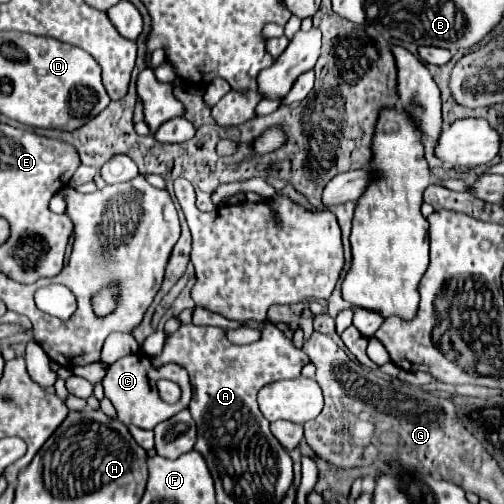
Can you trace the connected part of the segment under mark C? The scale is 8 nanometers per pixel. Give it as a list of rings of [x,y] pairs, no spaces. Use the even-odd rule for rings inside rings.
[[[129,354],[125,358],[119,358],[115,364],[111,364],[107,368],[105,378],[103,378],[103,388],[105,388],[105,396],[113,402],[115,410],[117,410],[117,418],[123,424],[127,424],[127,426],[135,424],[135,426],[145,428],[145,430],[153,430],[159,422],[165,422],[167,418],[175,416],[183,408],[187,408],[189,400],[191,400],[191,394],[193,394],[187,370],[183,366],[170,363],[159,368],[154,368],[149,357],[142,356],[142,354]],[[159,379],[168,379],[181,384],[183,396],[181,396],[179,402],[167,404],[167,402],[163,402],[159,398],[157,388],[155,388],[155,382]]]

